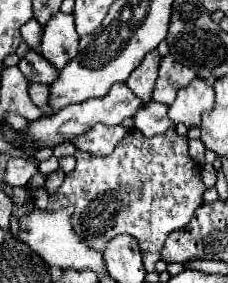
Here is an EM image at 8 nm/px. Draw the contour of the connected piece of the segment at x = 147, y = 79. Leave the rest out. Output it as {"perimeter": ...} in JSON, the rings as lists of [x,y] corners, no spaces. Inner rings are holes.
{"perimeter":[[[159,51],[149,53],[147,59],[143,59],[143,63],[141,63],[141,65],[131,73],[131,77],[127,79],[127,87],[129,87],[143,103],[149,103],[149,101],[151,101],[151,93],[153,93],[155,81],[157,81],[159,61],[161,61]]]}

